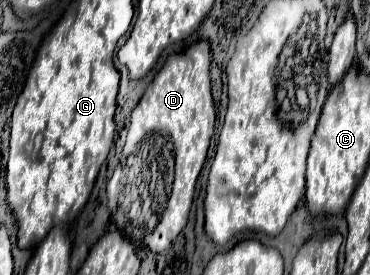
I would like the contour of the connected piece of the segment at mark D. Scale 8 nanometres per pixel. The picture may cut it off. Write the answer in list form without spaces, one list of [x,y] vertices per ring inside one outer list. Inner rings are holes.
[[[198,41],[164,63],[132,111],[120,165],[108,181],[106,191],[112,221],[126,239],[154,253],[170,249],[172,241],[188,223],[196,179],[204,167],[216,123],[216,105],[210,91],[210,61],[210,45]],[[128,195],[134,195],[134,215]],[[142,195],[146,195],[146,201],[152,199],[152,205],[138,205],[138,201],[142,203]]]

